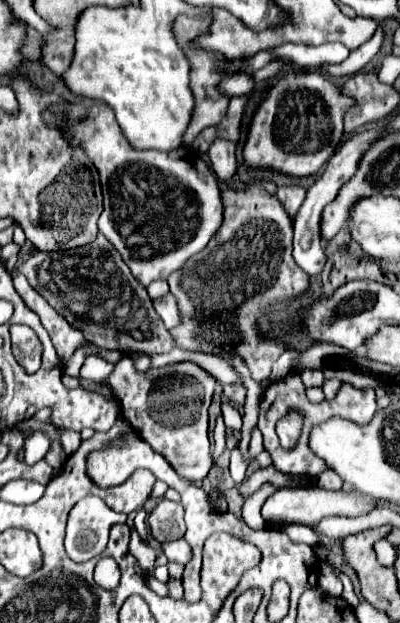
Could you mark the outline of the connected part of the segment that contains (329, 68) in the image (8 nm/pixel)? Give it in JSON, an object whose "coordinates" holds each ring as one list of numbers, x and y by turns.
{"coordinates":[[377,28,373,40,369,40,369,42,363,44,361,48,353,50,345,62,341,62,341,64,325,64,323,70,325,70,329,76,335,76,335,78,351,76,351,74,359,72,359,70,379,52,381,44,383,44,383,28]]}

